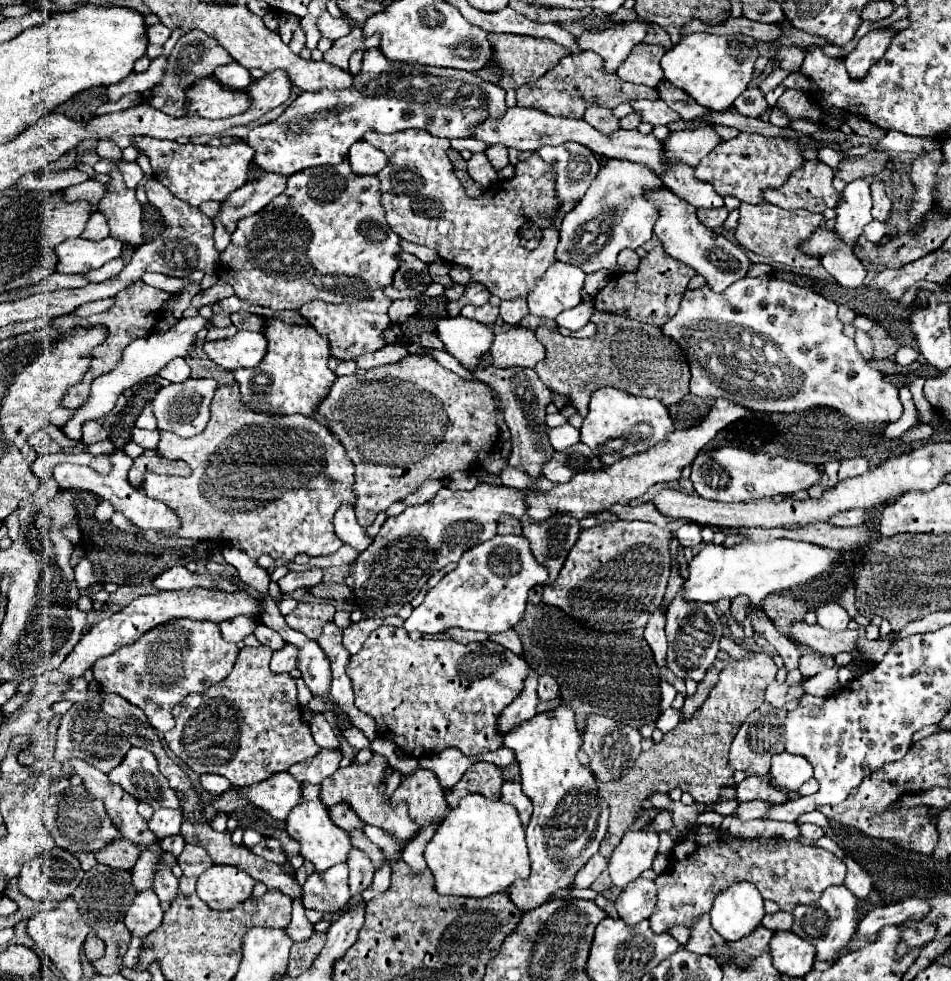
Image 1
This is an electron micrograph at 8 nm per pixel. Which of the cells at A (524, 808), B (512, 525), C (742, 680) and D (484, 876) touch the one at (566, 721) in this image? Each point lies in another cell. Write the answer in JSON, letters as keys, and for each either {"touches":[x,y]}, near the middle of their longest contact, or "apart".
{"A":{"touches":[530,801]},"B":"apart","C":{"touches":[609,813]},"D":{"touches":[529,859]}}

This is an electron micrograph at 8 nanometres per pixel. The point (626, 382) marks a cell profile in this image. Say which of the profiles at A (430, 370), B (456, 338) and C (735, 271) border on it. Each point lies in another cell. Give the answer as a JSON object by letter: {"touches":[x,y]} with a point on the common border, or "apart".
{"A":"apart","B":"apart","C":"apart"}

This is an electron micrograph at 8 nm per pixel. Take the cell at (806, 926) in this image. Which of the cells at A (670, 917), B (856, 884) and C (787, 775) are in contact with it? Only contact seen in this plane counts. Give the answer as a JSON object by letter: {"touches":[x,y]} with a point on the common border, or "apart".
{"A":{"touches":[818,898]},"B":{"touches":[852,892]},"C":"apart"}

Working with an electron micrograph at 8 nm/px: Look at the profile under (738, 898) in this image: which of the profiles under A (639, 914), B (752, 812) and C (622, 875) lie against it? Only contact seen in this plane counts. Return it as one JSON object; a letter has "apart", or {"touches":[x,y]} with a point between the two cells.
{"A":"apart","B":"apart","C":"apart"}

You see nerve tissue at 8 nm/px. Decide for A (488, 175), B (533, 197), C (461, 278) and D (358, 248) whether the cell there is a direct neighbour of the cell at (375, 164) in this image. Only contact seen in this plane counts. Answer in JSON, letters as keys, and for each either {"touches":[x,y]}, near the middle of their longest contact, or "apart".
{"A":"apart","B":{"touches":[380,151]},"C":"apart","D":{"touches":[357,173]}}

